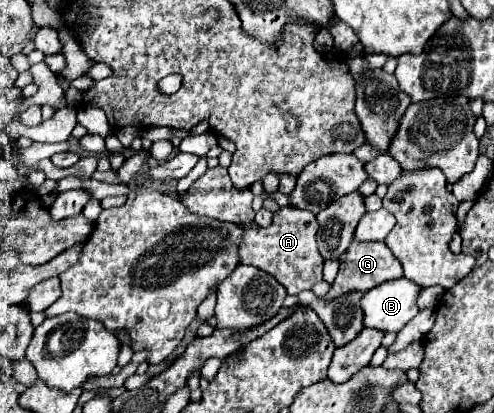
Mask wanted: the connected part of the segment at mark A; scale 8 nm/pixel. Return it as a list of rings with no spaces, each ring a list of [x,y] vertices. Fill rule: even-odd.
[[[283,207],[275,213],[273,223],[269,227],[245,227],[239,243],[241,263],[253,265],[257,269],[273,275],[289,295],[297,295],[303,289],[311,289],[315,283],[323,279],[323,259],[317,255],[317,219],[315,213],[307,209],[291,209]]]

